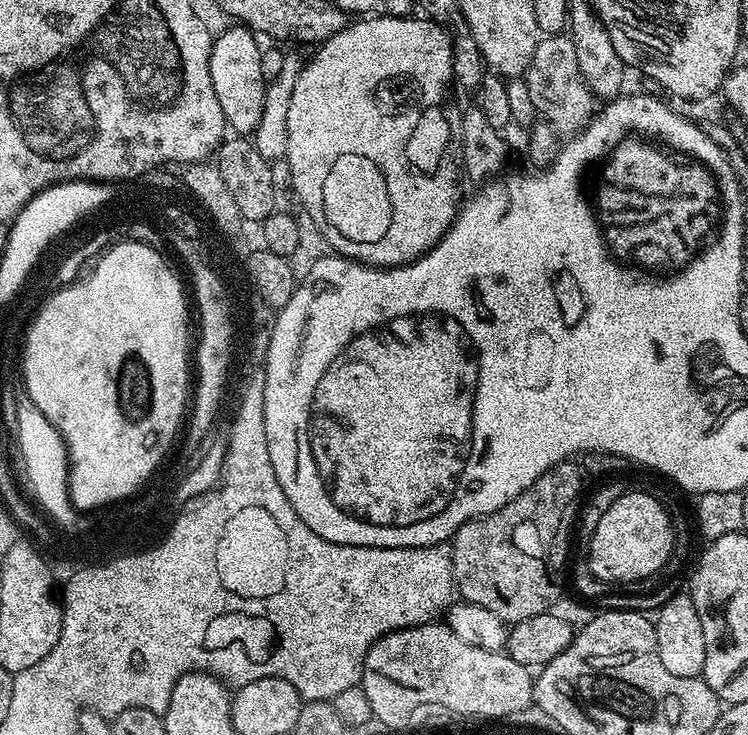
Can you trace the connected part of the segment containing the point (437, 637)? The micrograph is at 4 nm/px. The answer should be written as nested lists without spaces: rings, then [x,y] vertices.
[[[444,622],[419,624],[413,628],[403,628],[397,632],[386,634],[380,640],[374,642],[374,646],[368,651],[364,659],[364,674],[362,677],[362,687],[369,704],[376,704],[373,717],[384,716],[384,688],[388,688],[388,680],[396,680],[396,684],[404,684],[404,688],[408,688],[408,692],[416,692],[416,700],[440,700],[440,704],[448,704],[448,708],[460,708],[460,714],[474,714],[478,718],[484,718],[484,716],[516,716],[519,712],[526,711],[528,707],[531,709],[534,704],[534,676],[529,668],[514,662],[514,658],[510,658],[504,652],[482,650],[478,646],[470,646],[466,642],[462,642],[462,638],[458,638],[458,634],[454,634],[454,630],[450,630],[447,623]]]

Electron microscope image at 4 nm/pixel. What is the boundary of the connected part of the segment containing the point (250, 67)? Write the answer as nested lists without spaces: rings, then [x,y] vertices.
[[[232,26],[212,41],[210,54],[210,79],[214,93],[225,116],[227,127],[236,134],[252,134],[262,122],[266,81],[262,74],[261,45],[256,45],[257,37],[243,26]]]

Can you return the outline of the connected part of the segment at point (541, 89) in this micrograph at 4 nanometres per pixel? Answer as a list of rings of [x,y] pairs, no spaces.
[[[571,35],[544,36],[536,41],[534,58],[526,73],[530,102],[534,102],[539,119],[549,124],[561,137],[571,138],[584,131],[594,115],[594,97],[578,70],[578,54],[574,54]]]

